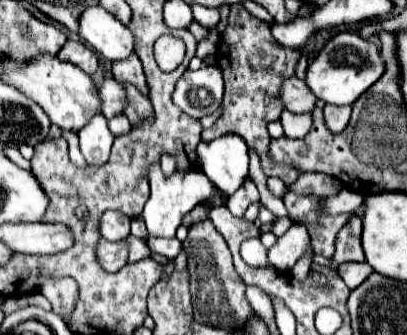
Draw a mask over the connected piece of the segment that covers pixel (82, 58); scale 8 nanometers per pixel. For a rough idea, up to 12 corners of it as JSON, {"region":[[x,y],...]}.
{"region":[[67,40],[61,62],[71,62],[87,74],[99,64],[97,54],[83,42]]}

